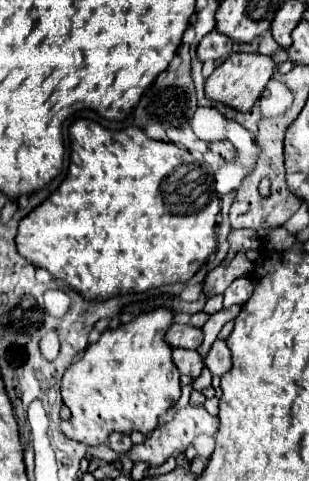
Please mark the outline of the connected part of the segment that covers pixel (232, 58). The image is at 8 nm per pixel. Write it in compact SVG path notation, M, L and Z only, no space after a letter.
M232 52L206 80L206 98L212 102L220 102L224 106L230 106L238 112L248 112L256 100L260 98L262 90L266 88L268 80L274 74L274 60L270 56L262 54L242 54L242 52Z

